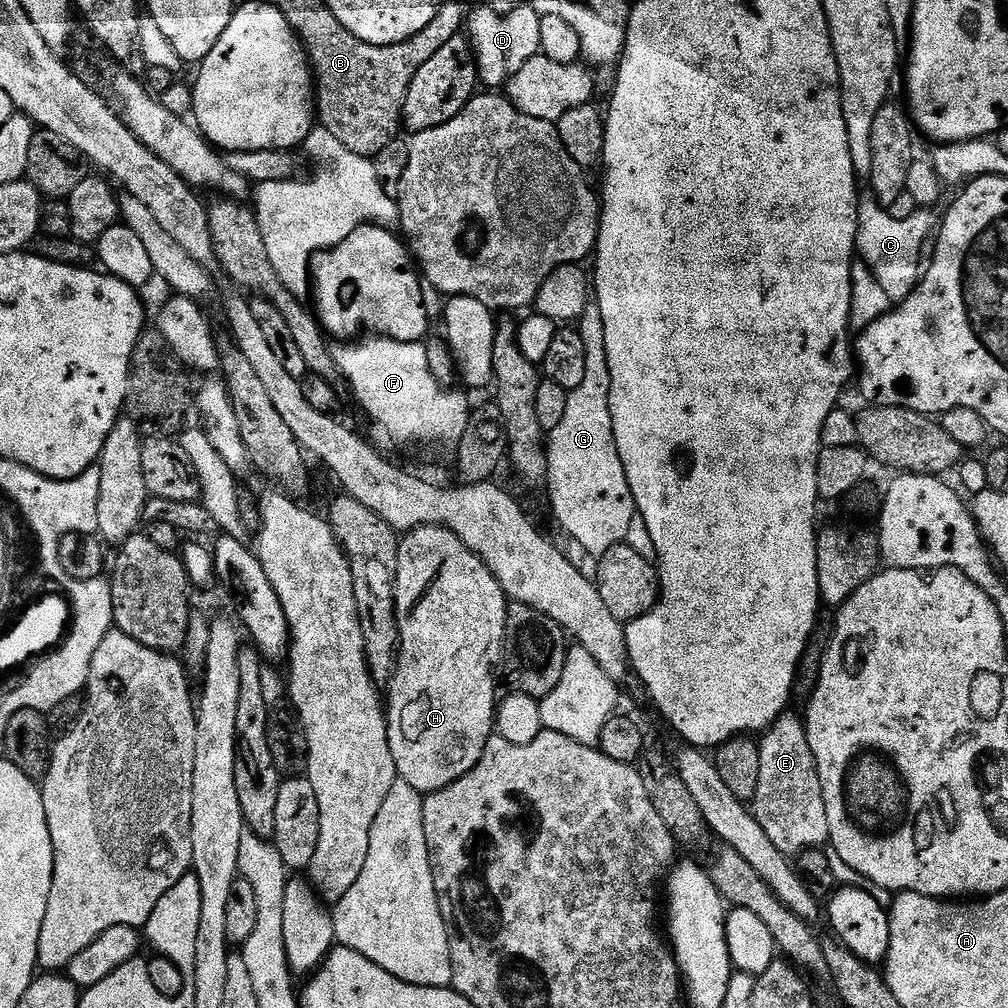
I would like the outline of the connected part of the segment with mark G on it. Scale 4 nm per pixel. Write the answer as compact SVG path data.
M589 302L584 313L580 315L578 331L582 338L582 346L586 346L586 374L582 377L582 386L573 388L568 393L566 418L562 418L562 422L558 422L558 426L554 426L554 430L547 433L548 478L546 481L546 489L548 488L548 500L552 503L552 512L556 515L557 522L564 527L565 534L570 539L577 540L593 558L599 558L612 551L614 546L625 543L631 519L637 516L638 513L636 503L632 497L632 491L630 490L630 482L626 482L626 470L622 466L622 458L618 454L618 446L614 442L614 422L610 418L610 370L608 369L608 359L606 358L606 326L602 326L602 310L596 303Z

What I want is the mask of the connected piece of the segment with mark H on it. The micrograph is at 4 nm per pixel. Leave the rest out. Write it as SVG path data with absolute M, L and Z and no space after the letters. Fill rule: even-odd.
M433 526L433 527L430 527L430 528L416 528L416 529L415 529L415 530L414 530L414 531L412 531L412 532L410 532L410 533L407 533L407 535L405 535L405 536L404 536L404 537L403 537L403 539L401 539L401 540L400 540L400 553L399 553L399 554L398 554L398 562L397 562L397 563L396 563L396 621L397 621L397 622L398 622L398 630L399 630L399 631L400 631L400 646L399 646L399 649L398 649L398 655L397 655L397 657L396 657L396 672L395 672L395 673L394 673L394 674L393 674L393 676L392 676L392 678L391 678L391 681L390 681L390 683L389 683L389 684L388 684L388 685L387 685L387 688L386 688L386 691L388 691L388 696L387 696L387 692L386 692L386 719L387 719L387 722L388 722L388 741L389 741L389 742L390 742L390 754L391 754L391 755L392 755L392 757L393 757L393 758L394 758L394 766L395 766L395 767L396 767L396 775L397 775L397 777L399 777L399 779L402 779L402 780L404 780L404 781L405 781L405 782L407 782L407 784L409 784L409 785L410 785L410 786L414 786L414 790L418 790L418 791L419 791L419 792L420 792L420 793L421 793L421 794L433 794L433 793L435 793L435 792L441 792L441 791L443 791L443 789L444 789L444 788L449 788L449 787L451 787L451 785L452 785L452 784L453 784L453 783L455 783L455 781L456 781L456 780L461 780L461 779L463 779L463 777L464 777L464 776L465 776L465 775L467 775L467 773L468 773L468 772L470 772L470 771L472 771L472 770L474 770L474 766L475 766L475 765L476 765L476 764L477 764L477 763L478 763L478 762L479 762L479 760L480 760L480 759L481 759L481 758L482 758L482 754L483 754L483 753L484 753L484 751L485 751L485 750L486 750L486 746L487 746L487 745L488 745L488 739L489 739L489 738L491 738L491 736L492 736L492 735L493 735L493 734L494 734L494 721L495 721L495 719L496 719L496 709L497 709L497 707L498 707L498 695L497 695L497 696L496 696L496 672L497 672L497 676L498 676L498 669L499 669L499 668L500 668L500 667L501 667L501 664L502 664L502 661L503 661L503 658L504 658L504 631L505 631L505 630L506 630L506 626L507 626L507 625L508 625L508 609L509 609L509 607L510 607L510 601L509 601L509 599L508 599L508 597L507 597L507 596L505 596L505 595L504 595L504 592L503 592L503 591L502 591L502 589L501 589L501 588L500 588L500 587L499 587L499 586L498 586L498 582L497 582L497 581L496 581L496 579L495 579L495 578L494 578L494 576L493 576L493 575L492 575L492 574L490 574L490 570L489 570L489 569L488 569L488 567L487 567L487 566L485 566L485 564L483 564L483 562L481 562L481 561L480 561L480 559L478 559L478 558L477 558L477 557L476 557L476 556L475 556L475 555L474 555L474 553L473 553L473 552L472 552L472 551L470 551L470 549L469 549L469 548L467 548L467 546L466 546L466 545L465 545L465 544L464 544L464 543L462 543L462 541L460 541L460 540L459 540L459 538L458 538L458 537L456 537L456 536L455 536L455 535L454 535L454 534L453 534L453 532L452 532L452 531L450 531L450 530L449 530L449 529L448 529L448 528L442 528L442 527L439 527L439 526Z

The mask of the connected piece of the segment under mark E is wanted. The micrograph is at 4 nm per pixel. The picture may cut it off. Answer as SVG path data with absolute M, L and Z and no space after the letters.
M790 712L784 713L763 733L759 746L761 773L758 774L758 789L752 801L753 816L770 842L789 858L823 847L829 841L829 823L821 779L818 778L803 719L792 716Z

